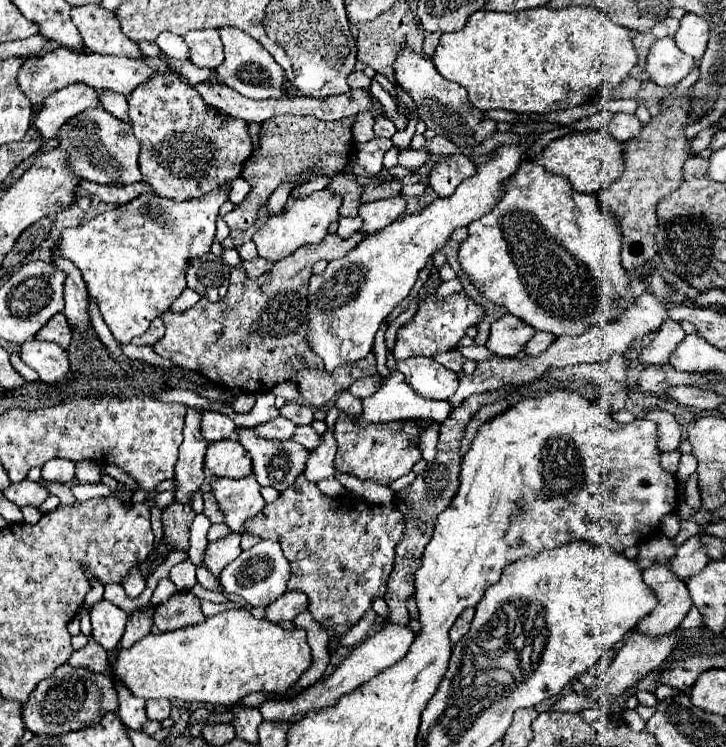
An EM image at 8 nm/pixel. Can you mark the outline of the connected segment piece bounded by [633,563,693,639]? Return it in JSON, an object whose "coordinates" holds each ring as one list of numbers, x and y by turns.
{"coordinates":[[655,563,645,569,643,581,653,589,657,607,633,627,635,633,643,633,651,639,673,633,693,605,685,583,669,573,667,563]]}

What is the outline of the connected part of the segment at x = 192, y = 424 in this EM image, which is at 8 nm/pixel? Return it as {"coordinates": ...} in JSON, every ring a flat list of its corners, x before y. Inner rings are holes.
{"coordinates":[[187,409,183,443,179,447,179,459,175,463,175,501,181,505,191,505,193,493,201,487,203,475,203,459,207,451,207,441,199,433,199,413,195,409]]}

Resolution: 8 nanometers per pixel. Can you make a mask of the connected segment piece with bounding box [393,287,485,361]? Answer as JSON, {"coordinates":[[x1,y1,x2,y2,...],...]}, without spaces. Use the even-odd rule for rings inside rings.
{"coordinates":[[435,287,433,293,427,295,419,303,415,317,397,331,393,357,399,361,399,359,413,357,413,355,433,357,435,353,449,351,449,349,453,349,457,345,457,341,461,337,465,337,465,331,469,327,479,325,483,321,483,317,485,317,485,309,479,303,475,303,471,297,467,297,465,291,449,295,447,299,439,299,437,297,437,287]]}

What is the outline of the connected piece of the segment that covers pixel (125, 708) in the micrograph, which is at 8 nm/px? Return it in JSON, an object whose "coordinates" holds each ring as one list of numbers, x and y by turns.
{"coordinates":[[115,681,115,689,119,695,119,719,123,721,123,725,141,731,141,725,147,721,145,701,129,693,121,681]]}

